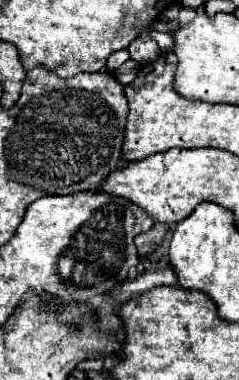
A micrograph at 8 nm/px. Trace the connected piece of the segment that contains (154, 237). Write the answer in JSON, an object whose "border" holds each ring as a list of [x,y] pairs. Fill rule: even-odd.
{"border":[[[156,223],[148,233],[142,233],[136,237],[136,249],[138,249],[138,255],[148,256],[152,251],[160,245],[169,225],[164,223]]]}

